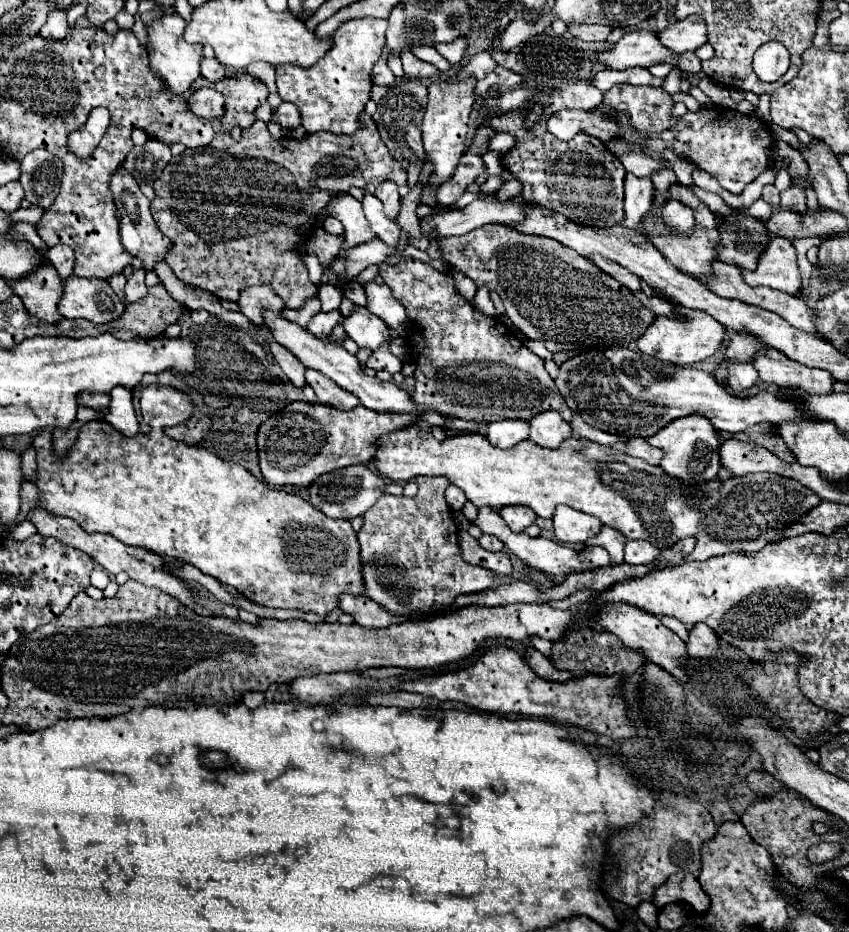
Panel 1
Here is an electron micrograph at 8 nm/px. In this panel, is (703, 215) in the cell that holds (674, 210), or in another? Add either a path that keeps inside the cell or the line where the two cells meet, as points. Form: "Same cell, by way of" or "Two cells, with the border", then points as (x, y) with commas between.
Two cells, with the border (690, 233), (693, 233), (698, 228), (695, 211), (692, 207), (672, 198), (659, 205), (656, 204)

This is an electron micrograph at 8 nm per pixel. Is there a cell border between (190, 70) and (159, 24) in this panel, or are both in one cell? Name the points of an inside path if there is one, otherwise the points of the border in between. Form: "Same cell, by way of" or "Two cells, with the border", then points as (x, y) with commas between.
Same cell, by way of (189, 68), (165, 37)

